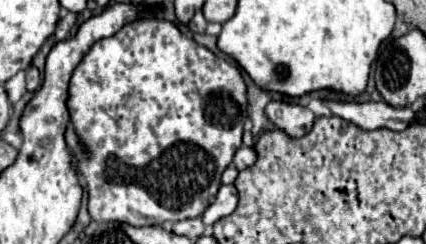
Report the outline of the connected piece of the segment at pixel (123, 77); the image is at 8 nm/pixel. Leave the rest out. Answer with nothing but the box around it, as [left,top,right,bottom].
[69,18,249,226]

